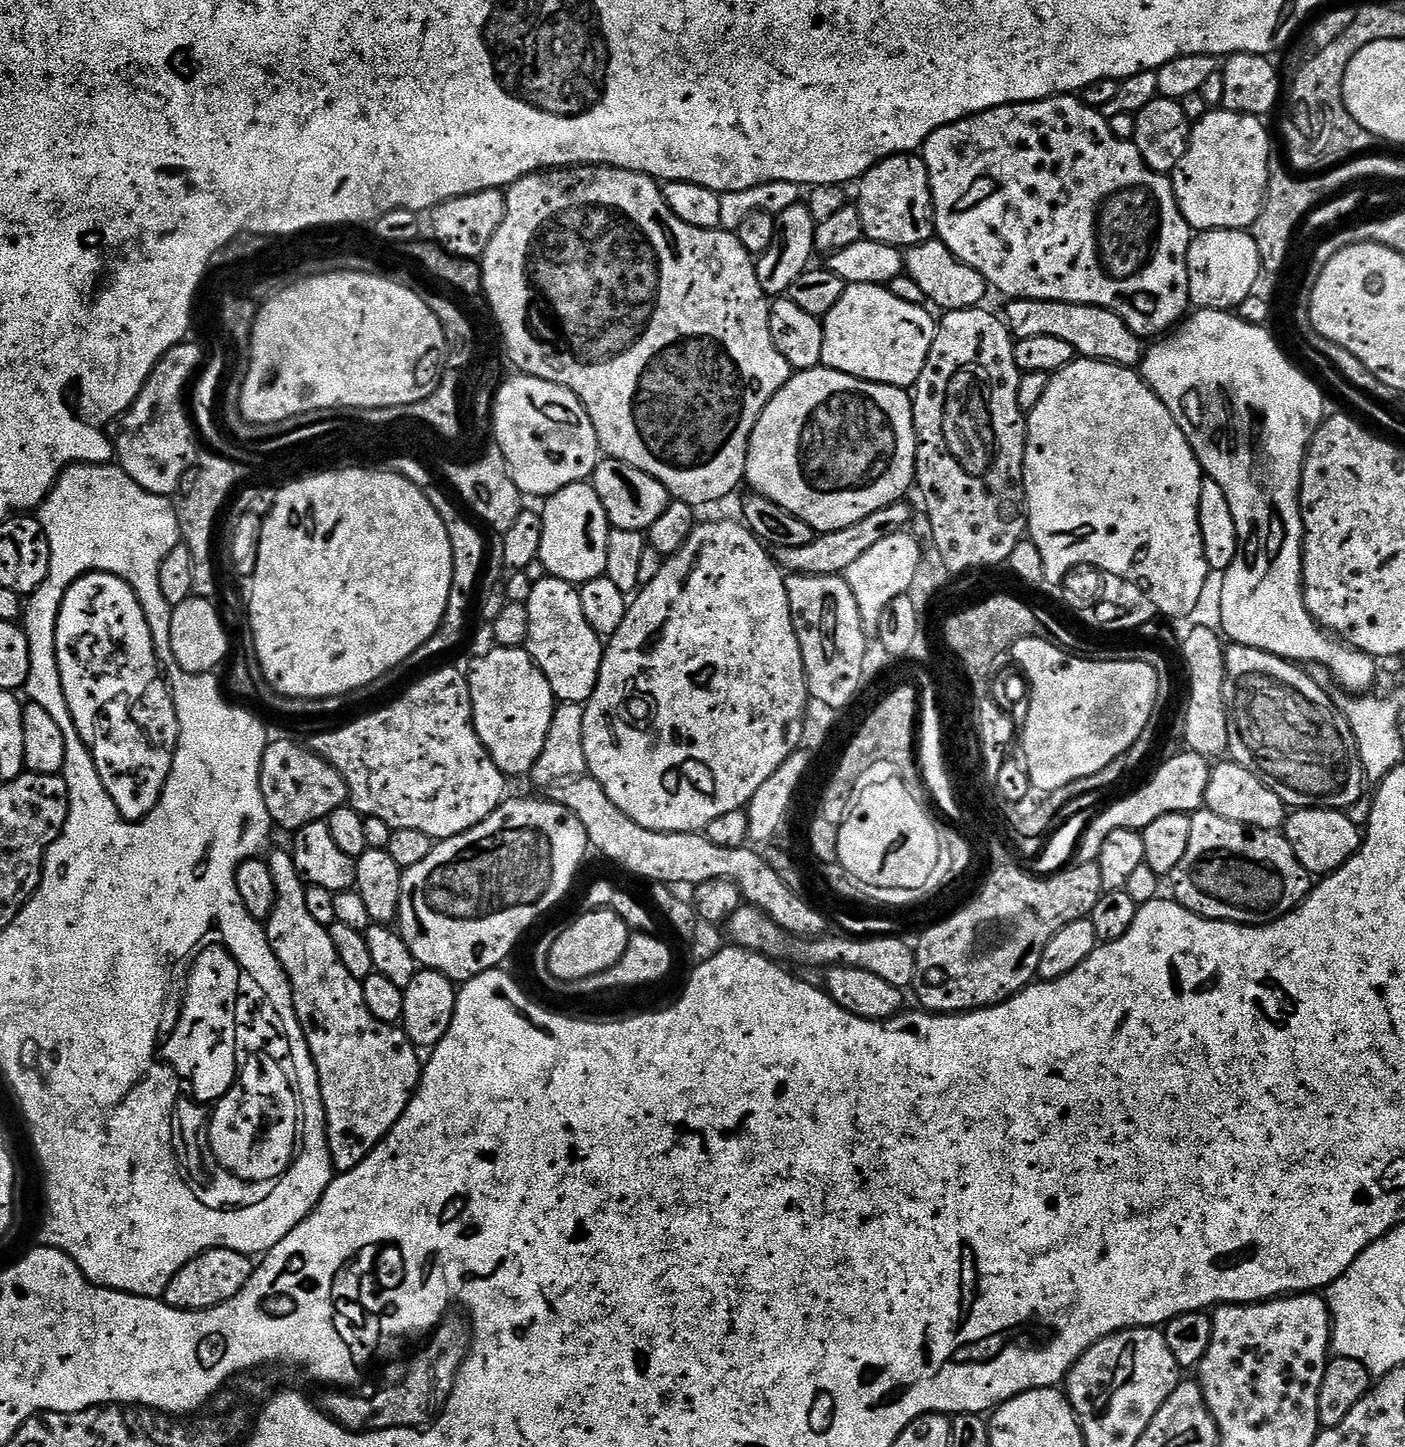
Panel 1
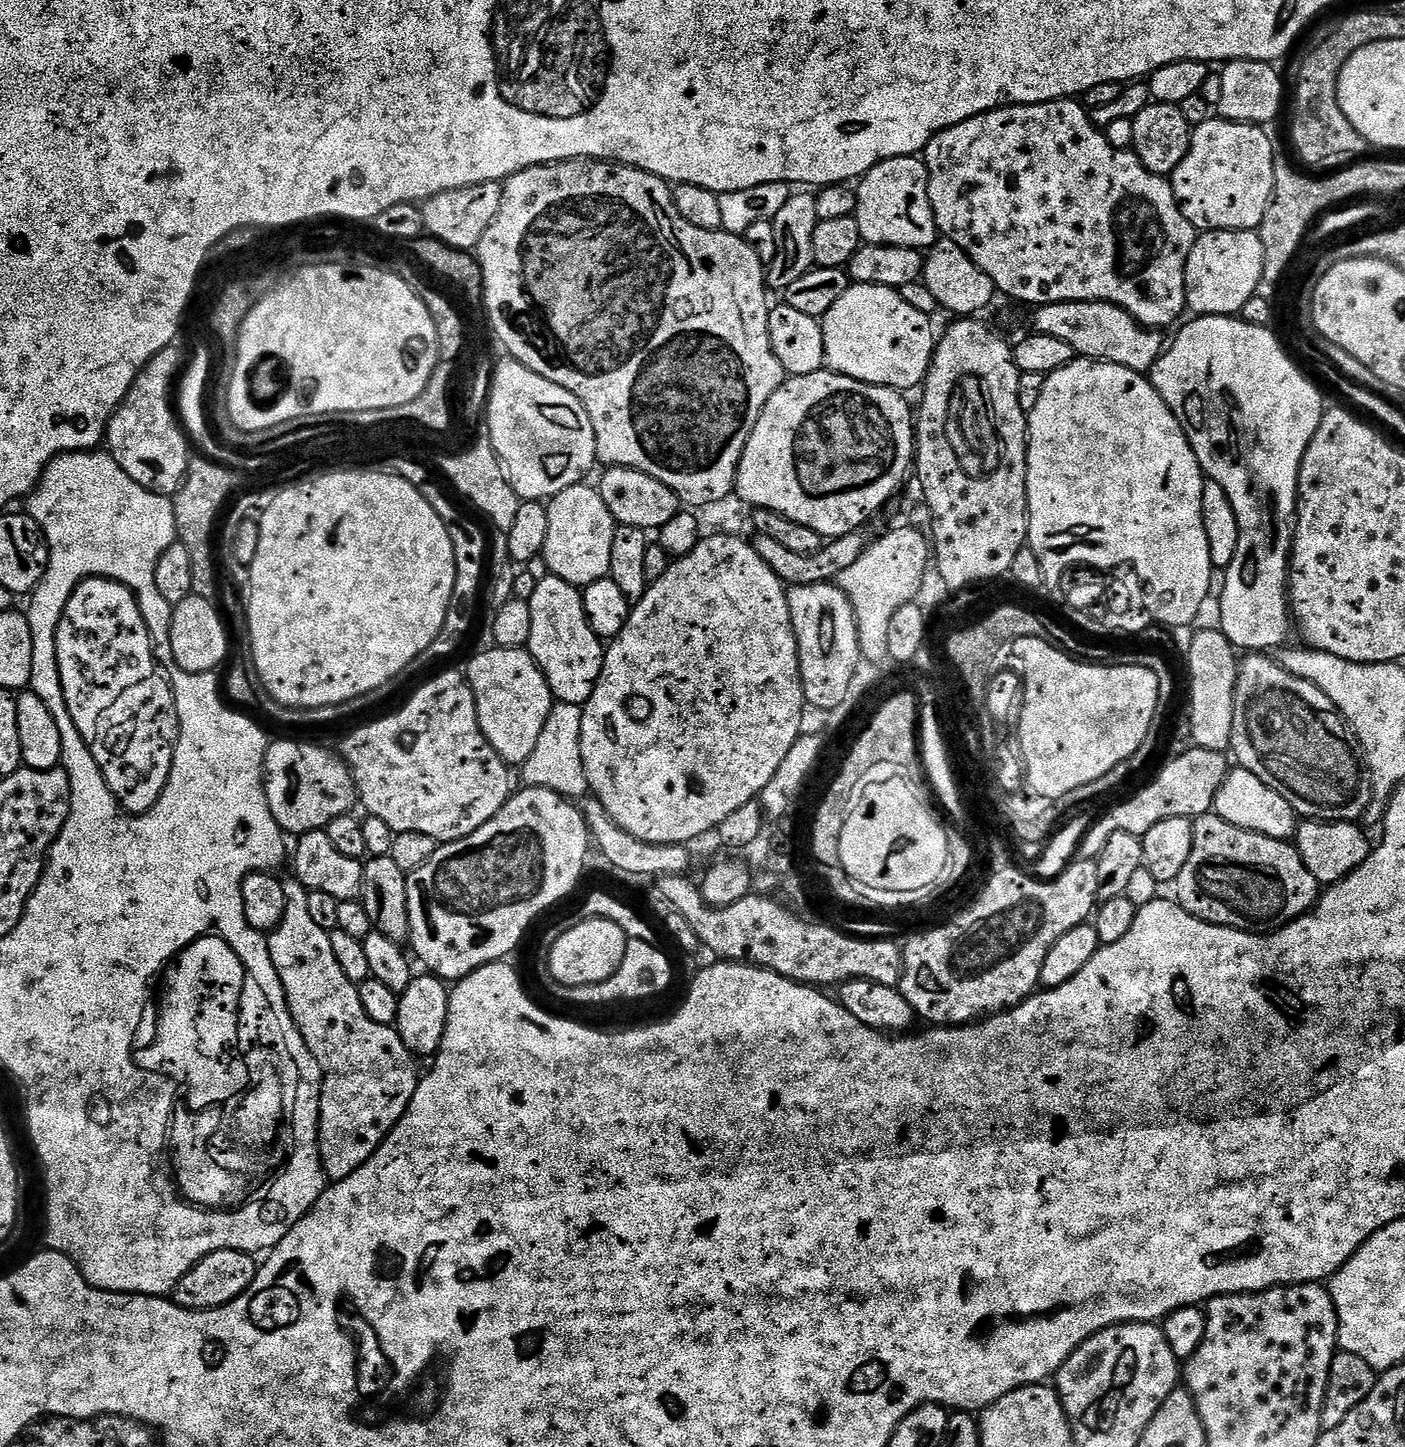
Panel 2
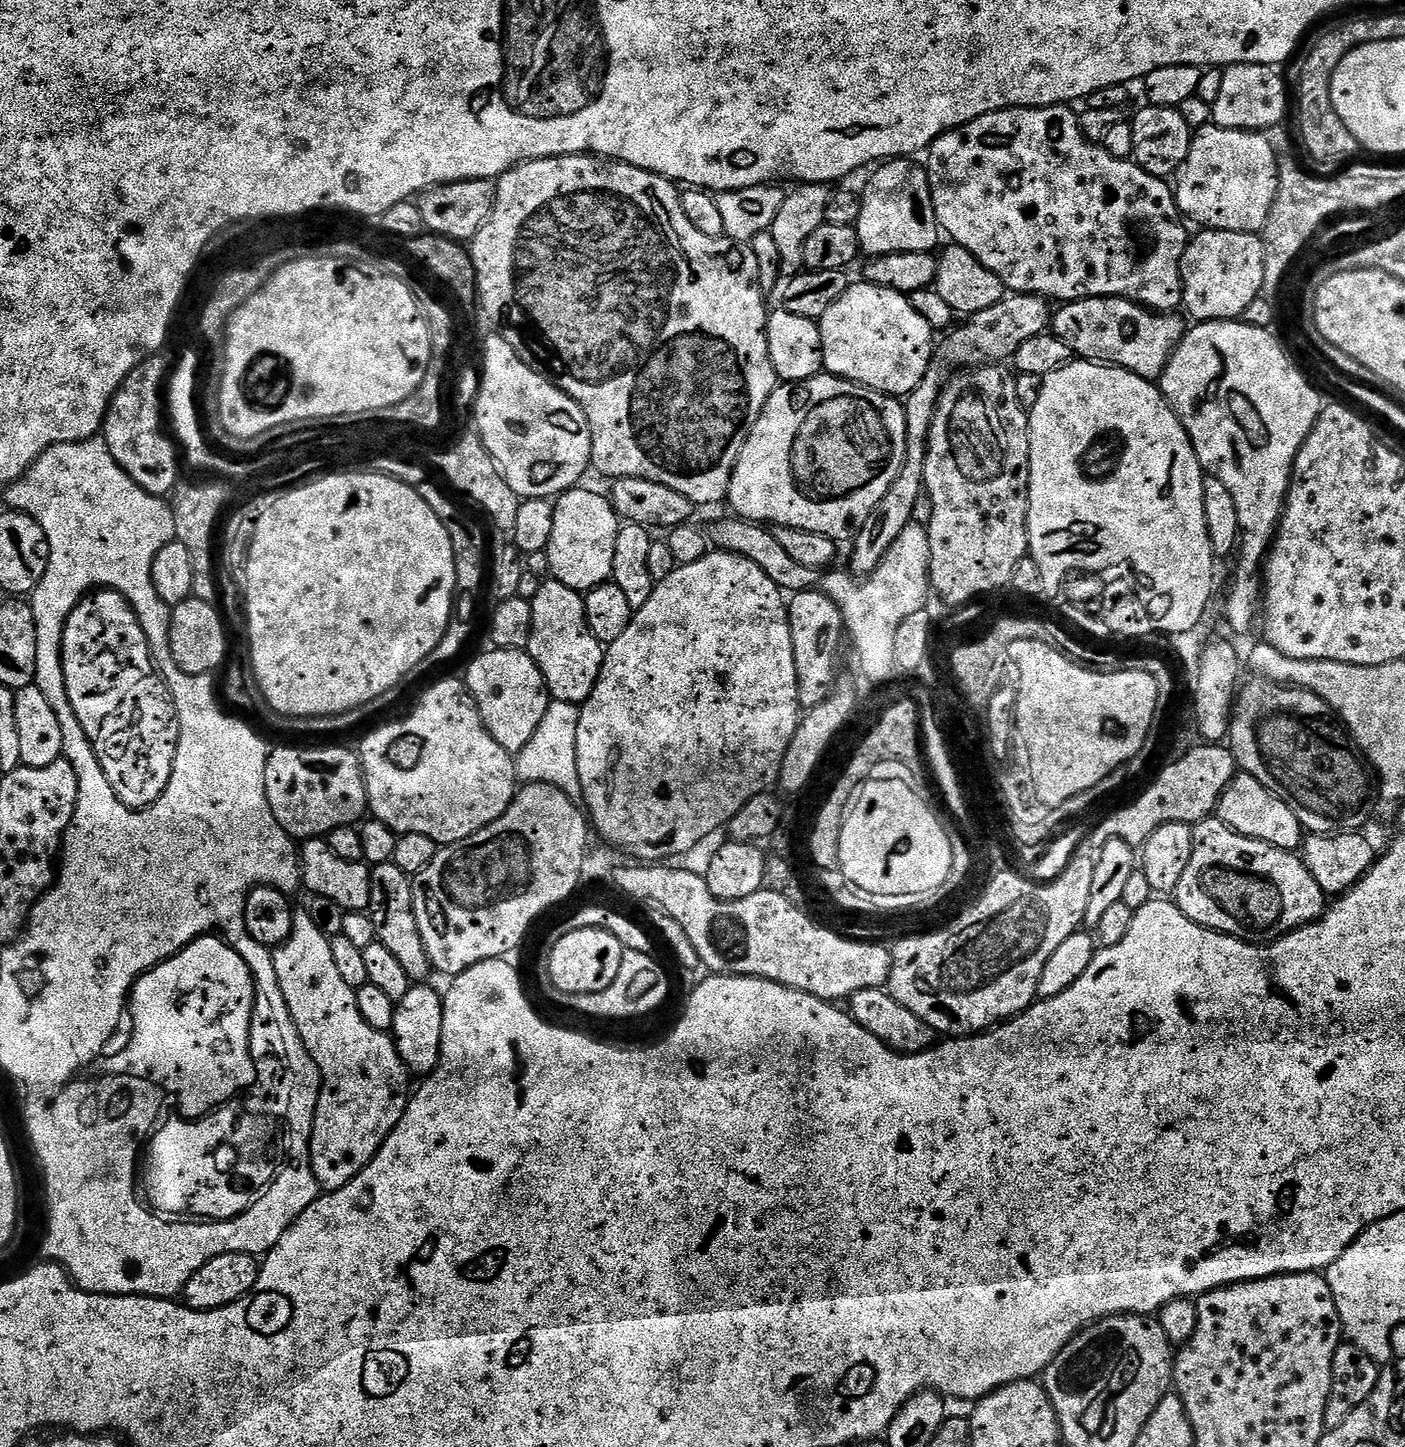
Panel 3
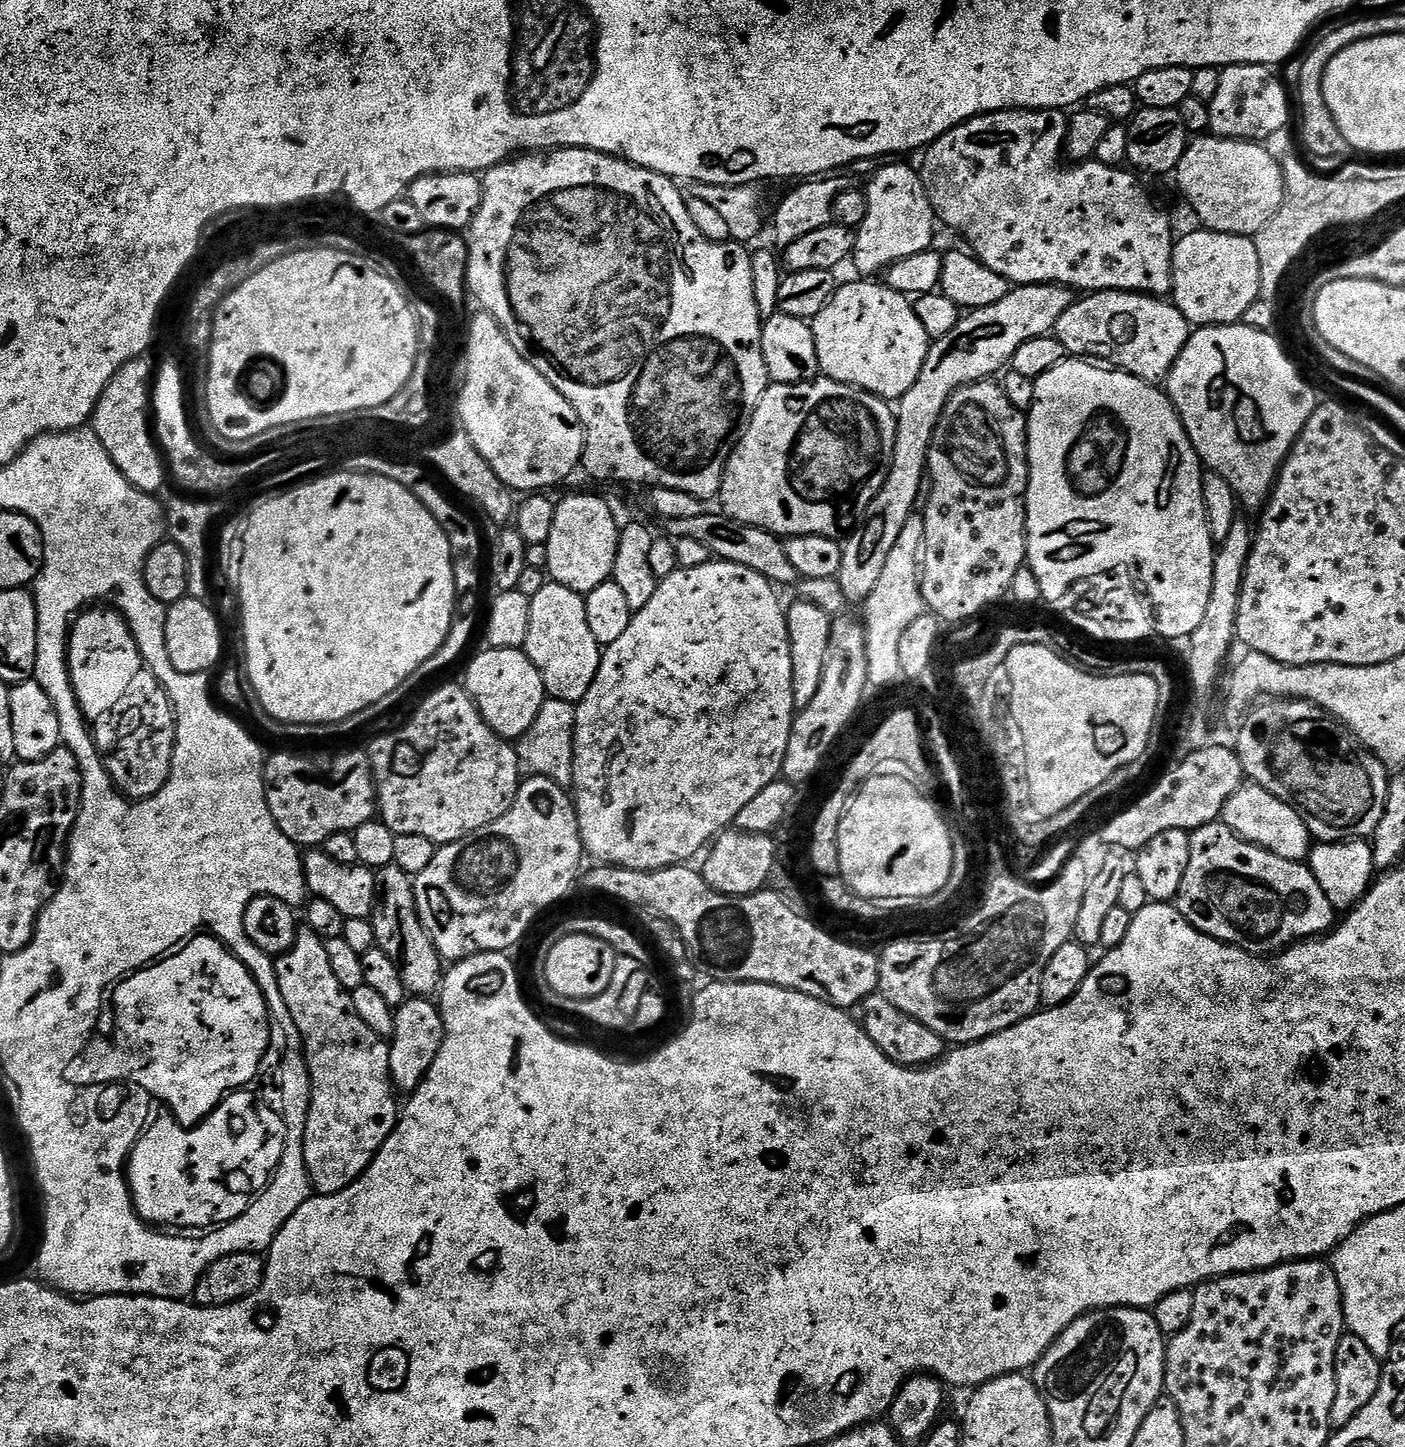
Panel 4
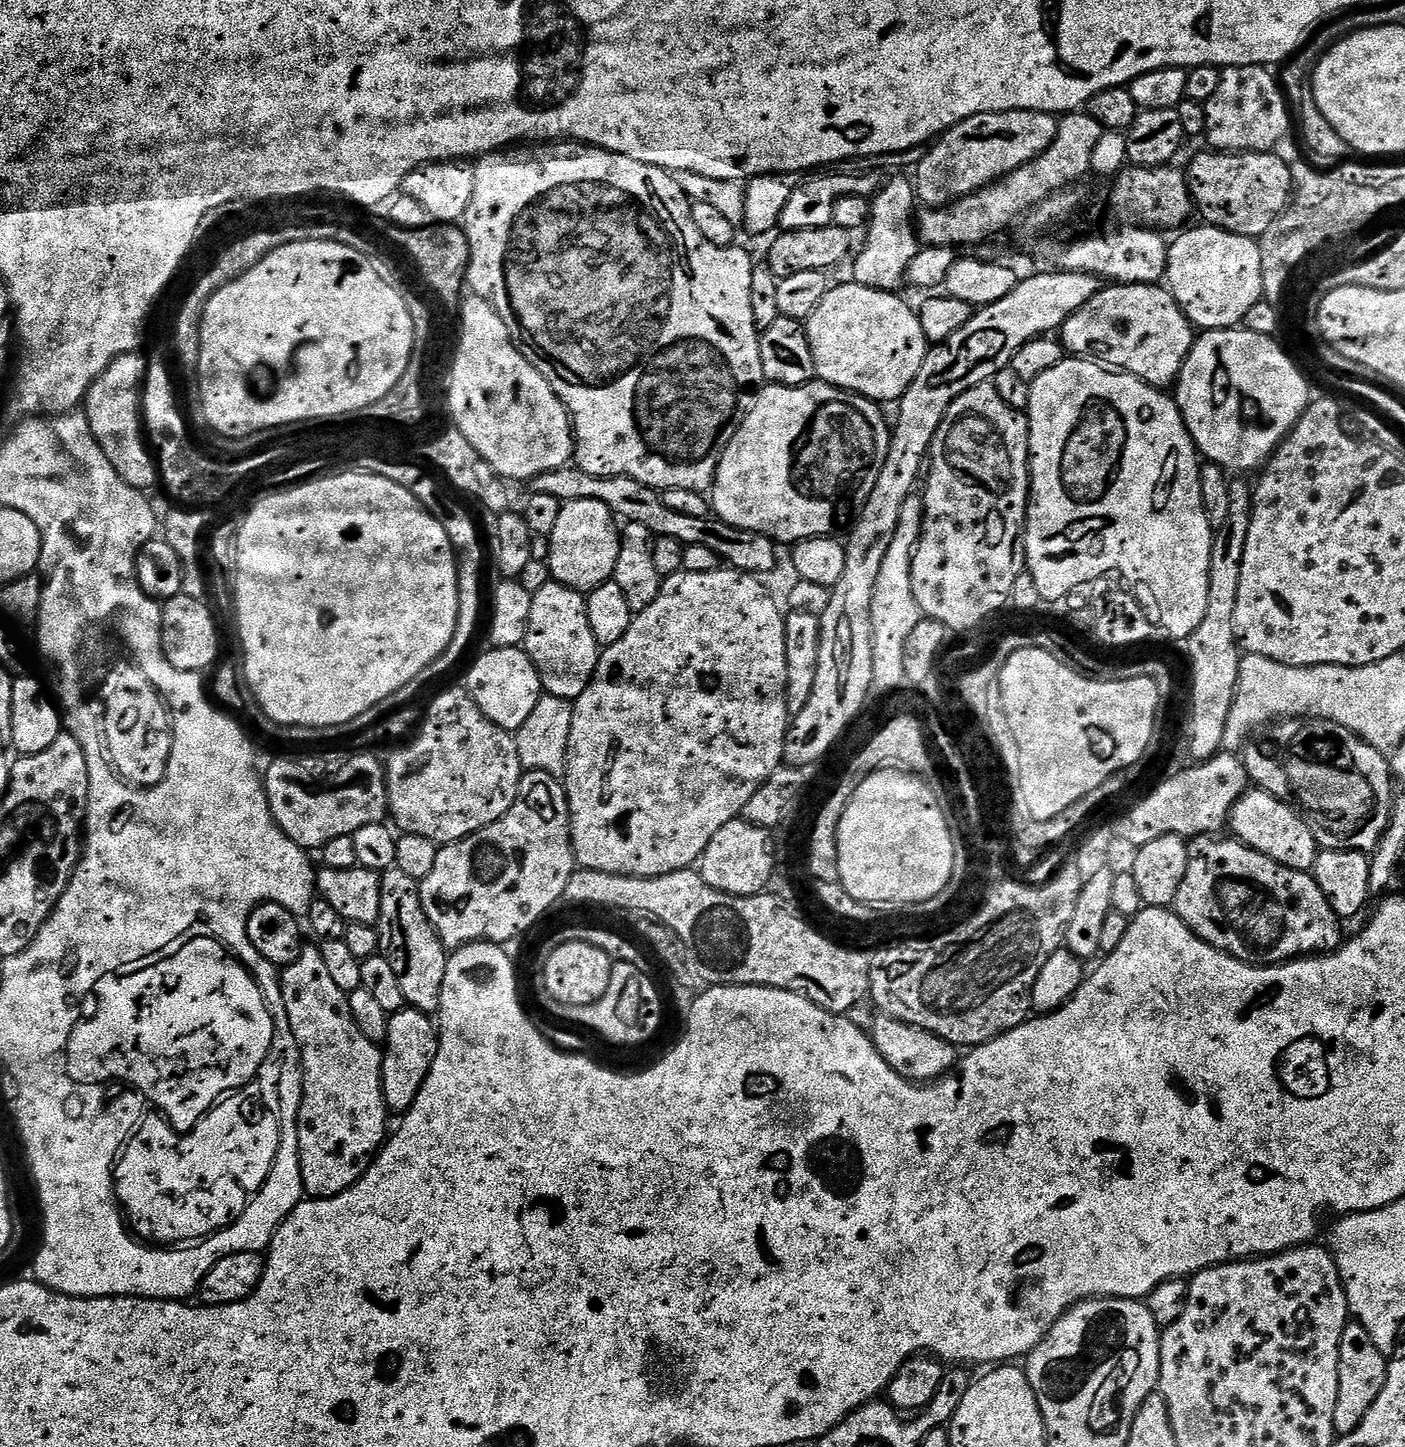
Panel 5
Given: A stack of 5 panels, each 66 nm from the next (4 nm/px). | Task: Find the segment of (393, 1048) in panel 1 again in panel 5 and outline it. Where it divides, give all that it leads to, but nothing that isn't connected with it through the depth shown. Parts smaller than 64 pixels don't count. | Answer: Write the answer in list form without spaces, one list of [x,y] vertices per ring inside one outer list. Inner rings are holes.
[[[305,946],[300,951],[300,956],[294,963],[287,965],[279,973],[280,989],[282,990],[282,998],[286,1006],[286,1014],[288,1015],[287,1027],[292,1029],[294,1038],[296,1039],[296,1047],[298,1049],[298,1064],[302,1069],[304,1077],[304,1097],[302,1098],[302,1106],[298,1114],[298,1150],[300,1151],[300,1165],[302,1166],[302,1182],[304,1183],[305,1193],[309,1197],[325,1200],[331,1196],[342,1194],[347,1188],[352,1188],[366,1174],[366,1170],[376,1159],[381,1148],[386,1143],[386,1137],[389,1135],[388,1116],[390,1117],[390,1109],[388,1103],[384,1101],[384,1087],[382,1086],[382,1066],[384,1065],[384,1054],[381,1045],[370,1042],[370,1038],[366,1038],[366,1034],[362,1034],[362,1030],[358,1030],[358,1026],[354,1022],[354,1014],[350,1014],[350,1002],[348,1001],[348,993],[338,990],[338,986],[334,983],[332,975],[325,965],[319,947]]]

